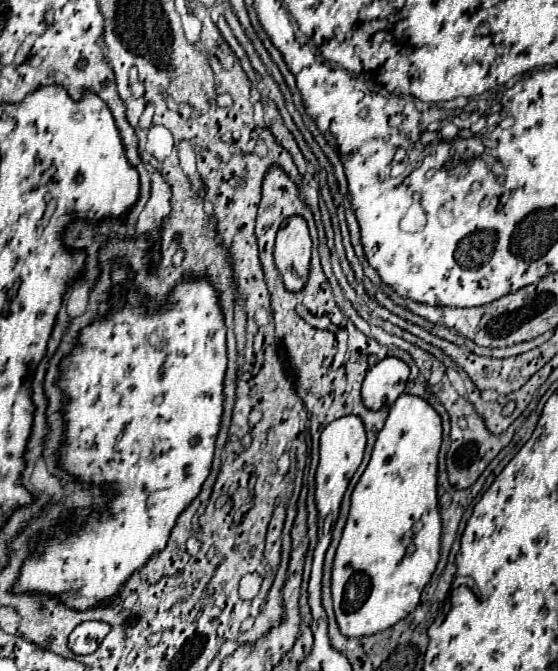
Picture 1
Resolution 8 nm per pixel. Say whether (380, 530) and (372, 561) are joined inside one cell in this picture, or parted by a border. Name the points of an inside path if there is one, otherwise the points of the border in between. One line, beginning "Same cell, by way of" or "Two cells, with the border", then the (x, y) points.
Same cell, by way of (378, 546)

